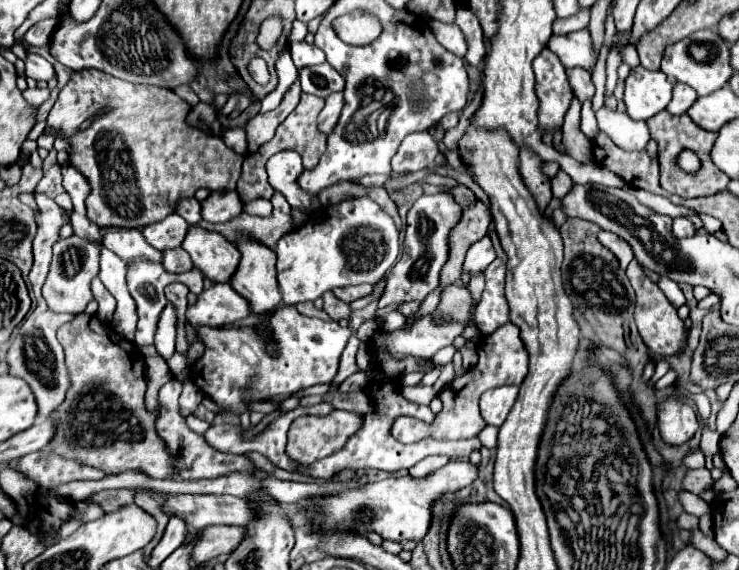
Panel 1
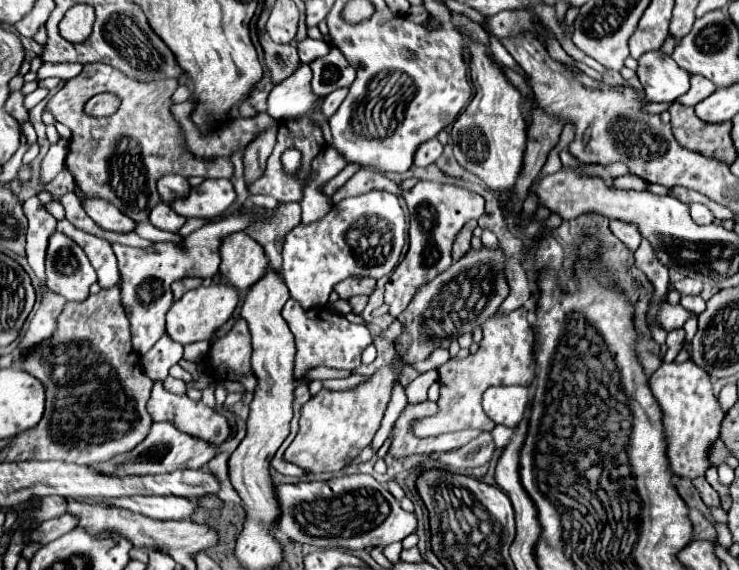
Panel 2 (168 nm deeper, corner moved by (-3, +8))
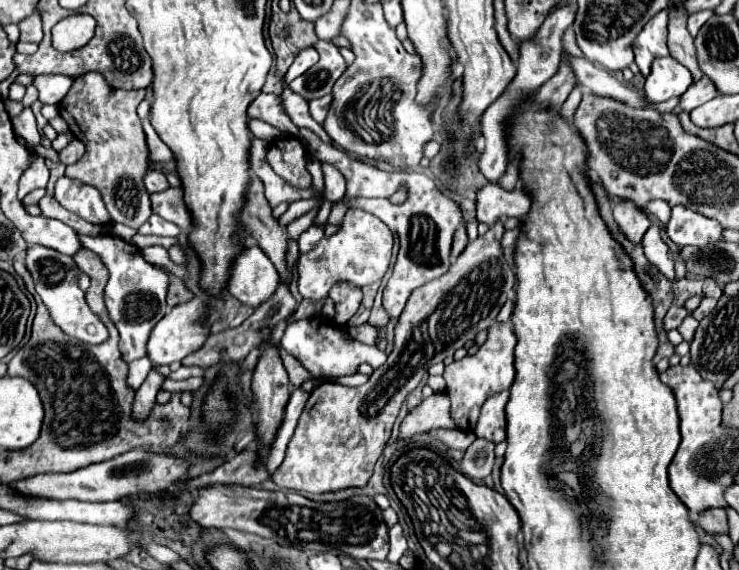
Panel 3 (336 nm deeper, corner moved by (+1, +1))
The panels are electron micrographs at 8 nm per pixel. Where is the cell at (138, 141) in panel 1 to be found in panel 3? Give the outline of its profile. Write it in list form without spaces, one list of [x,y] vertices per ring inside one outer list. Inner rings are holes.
[[[86,73],[74,81],[68,95],[60,103],[60,115],[68,121],[76,139],[86,145],[86,155],[66,167],[66,175],[94,185],[104,199],[110,217],[132,229],[138,229],[150,215],[150,199],[142,187],[142,175],[150,167],[146,135],[136,115],[138,103],[144,99],[142,91],[112,89],[102,75]]]

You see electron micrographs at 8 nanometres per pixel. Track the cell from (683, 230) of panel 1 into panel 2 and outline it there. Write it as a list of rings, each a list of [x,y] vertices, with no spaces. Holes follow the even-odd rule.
[[[688,204],[688,206],[690,206],[690,212],[692,212],[690,216],[696,224],[710,224],[714,220],[712,212],[706,206],[702,206],[702,204]]]

